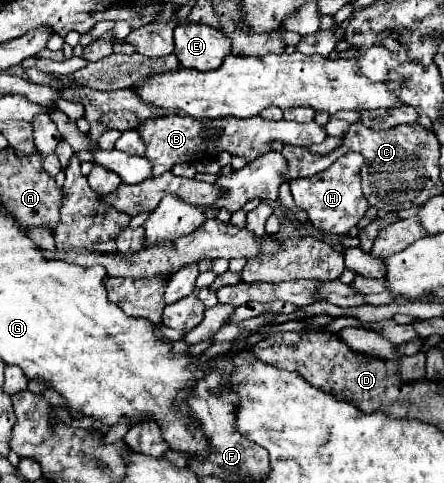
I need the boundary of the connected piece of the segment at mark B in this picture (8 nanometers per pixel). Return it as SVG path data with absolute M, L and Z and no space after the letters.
M168 114L160 118L144 120L138 126L140 136L146 140L146 158L154 164L154 176L160 176L176 164L194 162L194 154L206 154L214 156L220 152L230 152L232 156L242 156L246 162L256 160L258 156L268 154L272 148L270 144L274 140L290 146L312 146L320 144L326 138L326 132L316 122L298 124L298 122L274 122L264 120L262 116L254 116L248 120L236 120L236 118L220 118L220 120L194 120L188 116Z

